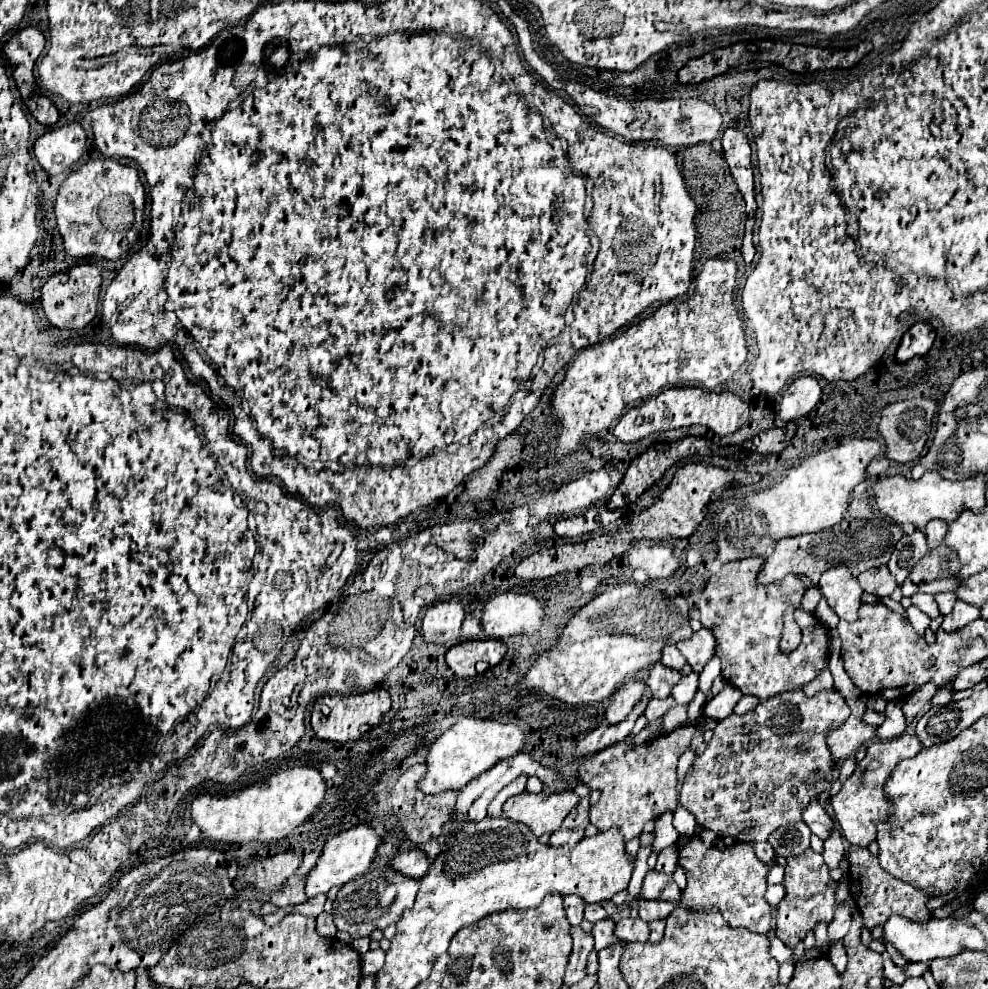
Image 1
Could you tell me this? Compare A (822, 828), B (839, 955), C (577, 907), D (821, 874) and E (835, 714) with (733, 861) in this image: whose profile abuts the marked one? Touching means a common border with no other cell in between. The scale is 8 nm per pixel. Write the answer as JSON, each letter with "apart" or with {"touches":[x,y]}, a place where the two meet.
{"A":"apart","B":"apart","C":"apart","D":{"touches":[773,920]},"E":{"touches":[744,841]}}

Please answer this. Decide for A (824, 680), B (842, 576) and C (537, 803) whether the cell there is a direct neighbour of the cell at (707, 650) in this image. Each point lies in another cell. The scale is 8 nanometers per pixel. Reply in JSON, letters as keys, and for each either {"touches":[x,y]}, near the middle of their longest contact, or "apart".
{"A":"apart","B":"apart","C":"apart"}

